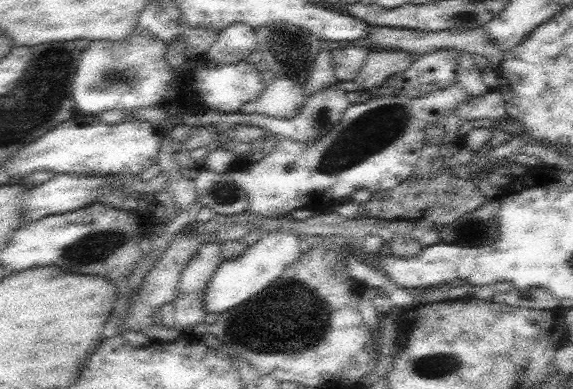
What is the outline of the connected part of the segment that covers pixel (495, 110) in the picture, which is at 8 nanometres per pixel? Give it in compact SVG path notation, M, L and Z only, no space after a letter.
M498 87L491 88L486 95L470 97L463 101L456 111L458 111L462 123L484 119L484 117L505 118L509 115L505 108L502 92Z

